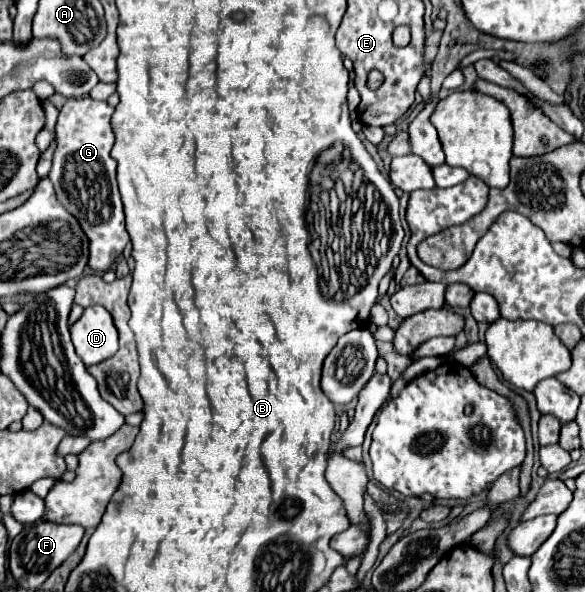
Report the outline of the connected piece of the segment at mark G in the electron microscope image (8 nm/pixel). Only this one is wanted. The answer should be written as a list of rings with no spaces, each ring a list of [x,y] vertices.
[[[91,97],[67,99],[59,111],[57,119],[57,147],[53,157],[53,169],[49,179],[55,185],[57,197],[69,209],[69,213],[81,223],[85,235],[91,241],[89,267],[93,271],[109,271],[123,247],[129,243],[125,231],[125,213],[121,195],[115,181],[117,163],[111,159],[111,147],[115,143],[115,133],[111,127],[113,107],[107,101],[97,101]]]

